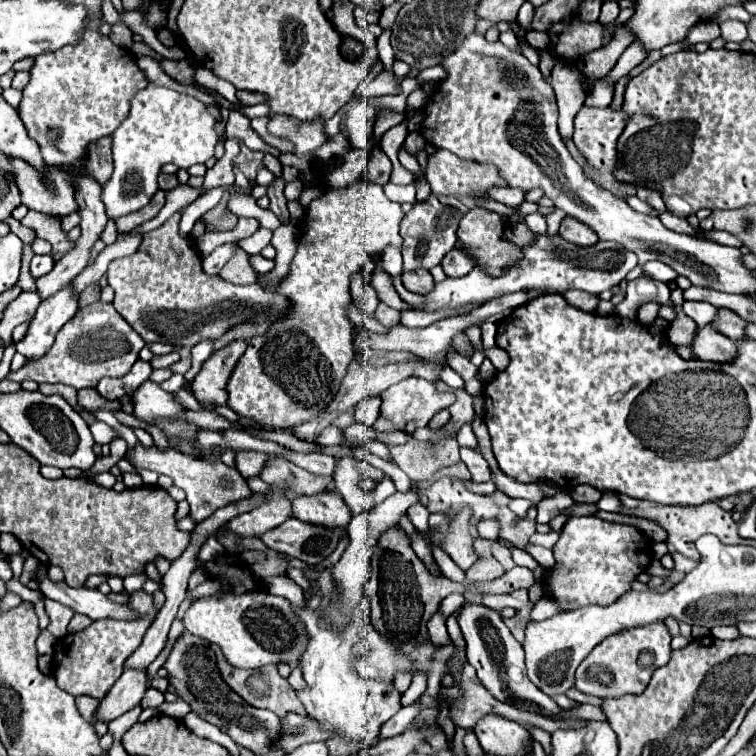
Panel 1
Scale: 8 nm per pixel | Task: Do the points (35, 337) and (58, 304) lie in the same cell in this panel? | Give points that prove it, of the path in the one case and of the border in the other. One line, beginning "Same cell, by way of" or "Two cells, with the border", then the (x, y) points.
Same cell, by way of (48, 321)

